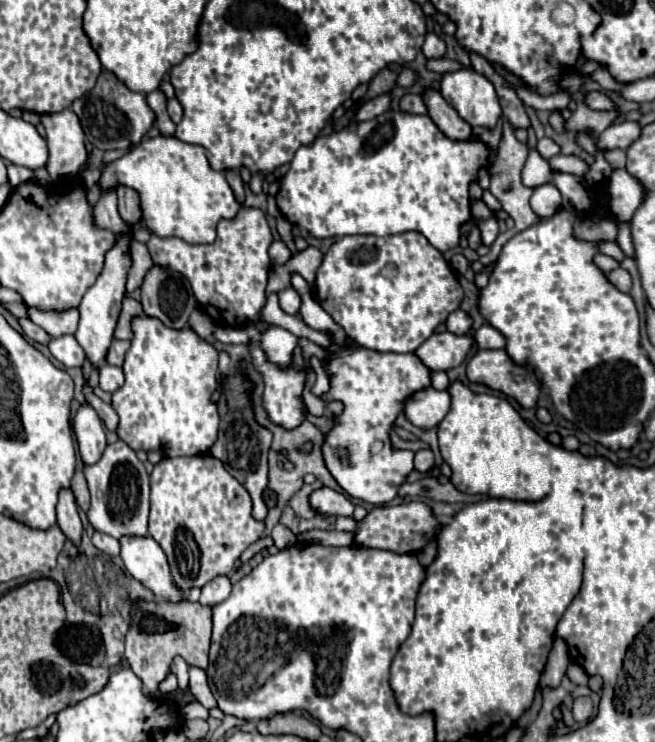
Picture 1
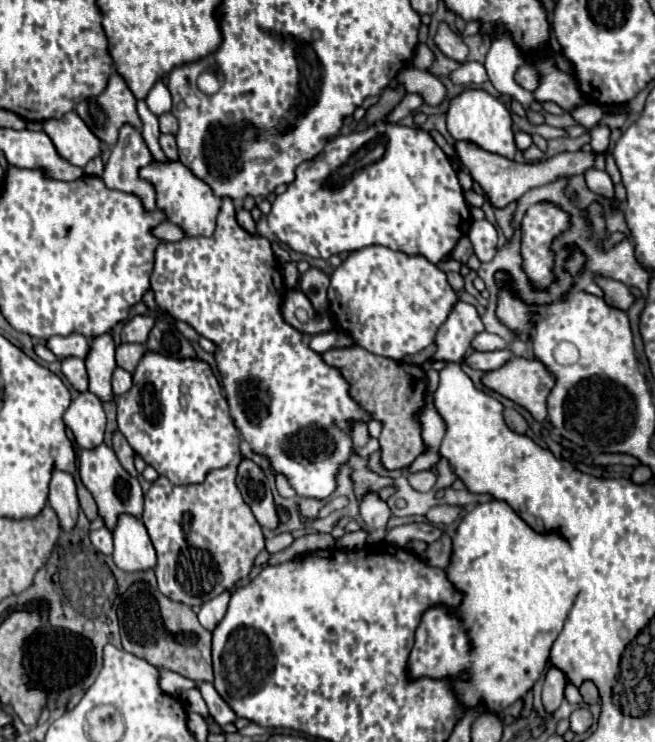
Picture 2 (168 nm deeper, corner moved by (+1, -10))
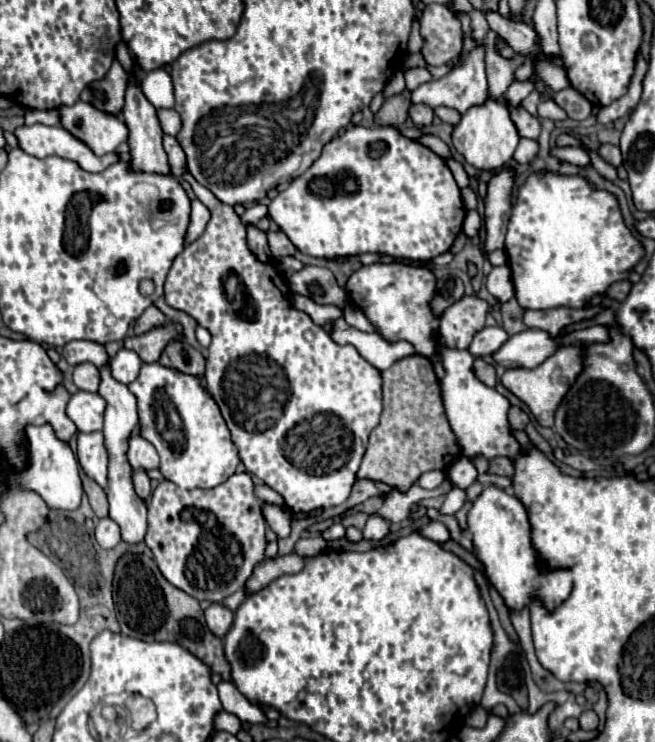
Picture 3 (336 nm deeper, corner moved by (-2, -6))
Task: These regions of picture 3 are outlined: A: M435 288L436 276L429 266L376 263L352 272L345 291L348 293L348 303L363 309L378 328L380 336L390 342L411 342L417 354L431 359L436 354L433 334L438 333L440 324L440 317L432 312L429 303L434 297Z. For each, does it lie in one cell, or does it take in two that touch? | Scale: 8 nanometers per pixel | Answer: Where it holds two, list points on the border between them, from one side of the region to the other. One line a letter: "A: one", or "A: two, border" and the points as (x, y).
A: one

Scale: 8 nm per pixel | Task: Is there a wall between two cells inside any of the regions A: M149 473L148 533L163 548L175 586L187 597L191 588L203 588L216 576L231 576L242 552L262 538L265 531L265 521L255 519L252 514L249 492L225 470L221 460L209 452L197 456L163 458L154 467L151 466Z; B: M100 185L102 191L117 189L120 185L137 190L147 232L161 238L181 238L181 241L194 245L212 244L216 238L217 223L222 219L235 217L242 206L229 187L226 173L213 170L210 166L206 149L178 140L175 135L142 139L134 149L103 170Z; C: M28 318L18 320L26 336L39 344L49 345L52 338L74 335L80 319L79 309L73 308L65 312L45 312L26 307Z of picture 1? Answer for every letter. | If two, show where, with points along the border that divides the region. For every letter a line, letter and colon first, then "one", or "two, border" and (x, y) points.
A: one
B: one
C: two, border (29, 317), (40, 326), (52, 337)

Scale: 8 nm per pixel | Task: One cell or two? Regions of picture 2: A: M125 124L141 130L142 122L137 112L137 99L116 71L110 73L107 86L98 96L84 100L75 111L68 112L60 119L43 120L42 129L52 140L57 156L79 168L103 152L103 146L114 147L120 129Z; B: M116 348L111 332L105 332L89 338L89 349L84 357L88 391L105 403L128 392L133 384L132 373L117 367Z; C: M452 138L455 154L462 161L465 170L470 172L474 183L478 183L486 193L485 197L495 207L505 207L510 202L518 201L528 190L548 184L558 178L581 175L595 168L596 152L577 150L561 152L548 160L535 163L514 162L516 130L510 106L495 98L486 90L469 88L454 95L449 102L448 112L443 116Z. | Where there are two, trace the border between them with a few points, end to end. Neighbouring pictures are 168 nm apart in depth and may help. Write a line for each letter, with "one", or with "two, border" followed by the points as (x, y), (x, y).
A: two, border (75, 111), (88, 128), (103, 145)
B: two, border (116, 366), (110, 378), (111, 391), (114, 397)
C: two, border (455, 141), (459, 139), (472, 141), (487, 151), (503, 155), (513, 161)

